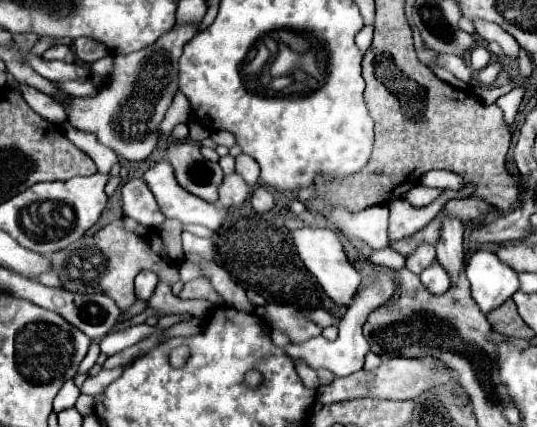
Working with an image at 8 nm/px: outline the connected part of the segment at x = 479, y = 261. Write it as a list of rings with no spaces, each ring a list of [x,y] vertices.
[[[475,251],[467,261],[465,273],[471,283],[471,297],[485,315],[519,289],[517,271],[501,263],[491,251]]]

